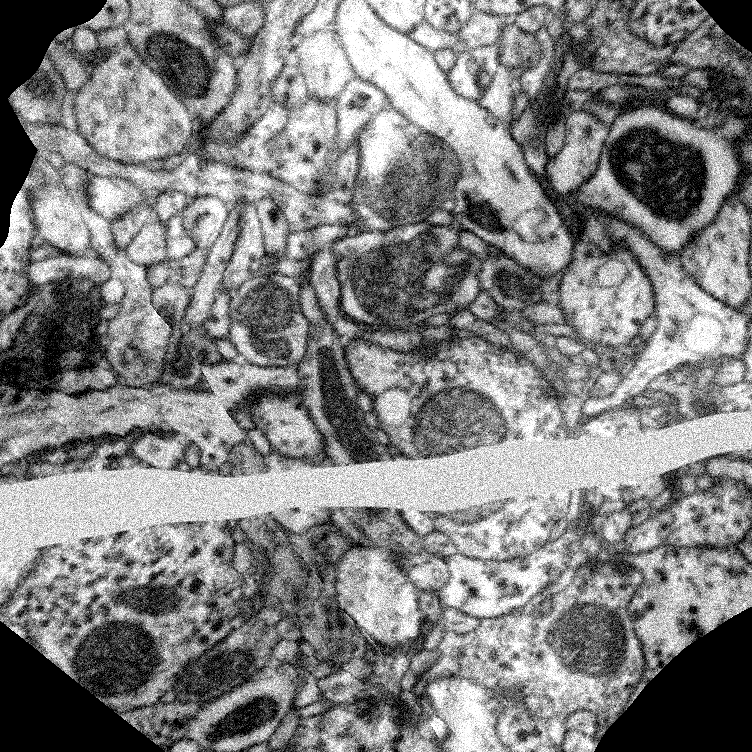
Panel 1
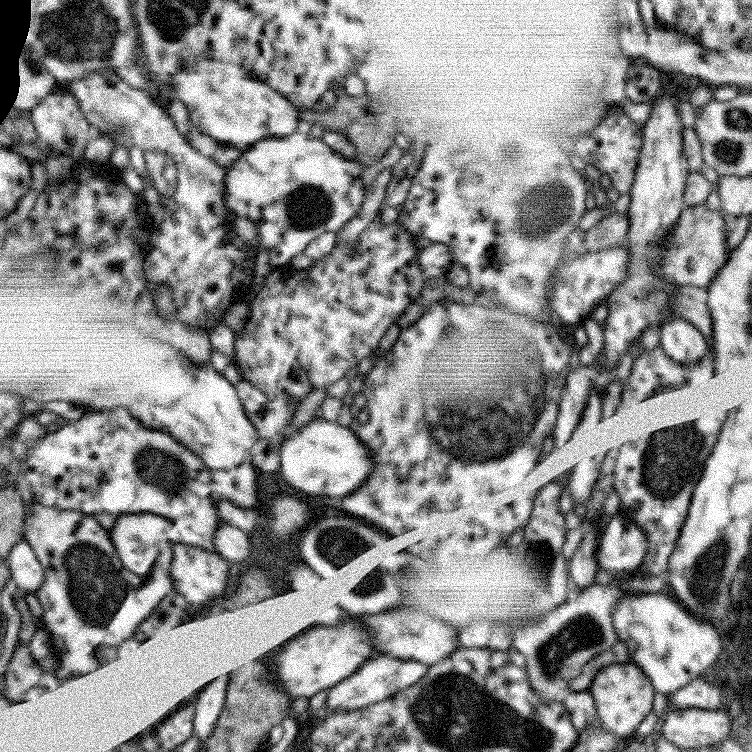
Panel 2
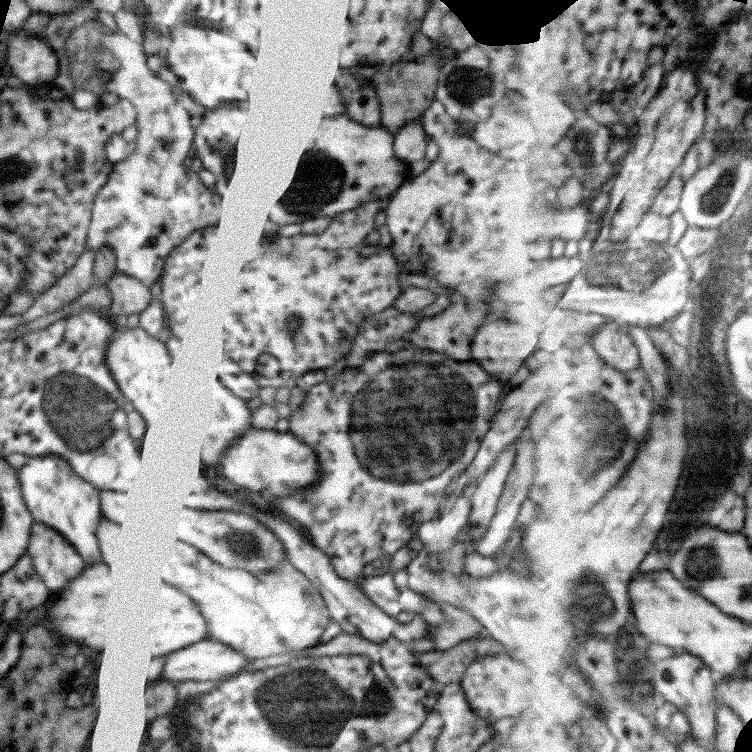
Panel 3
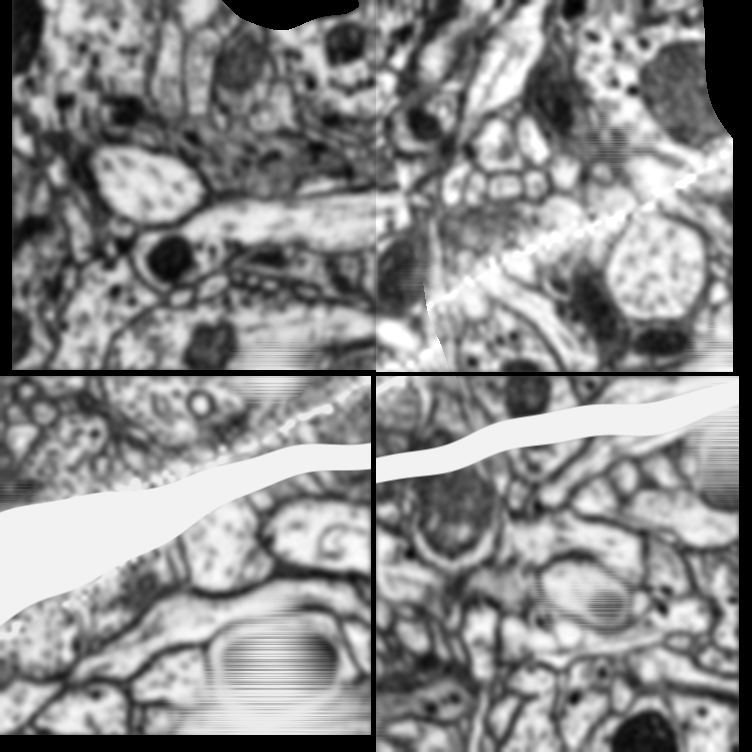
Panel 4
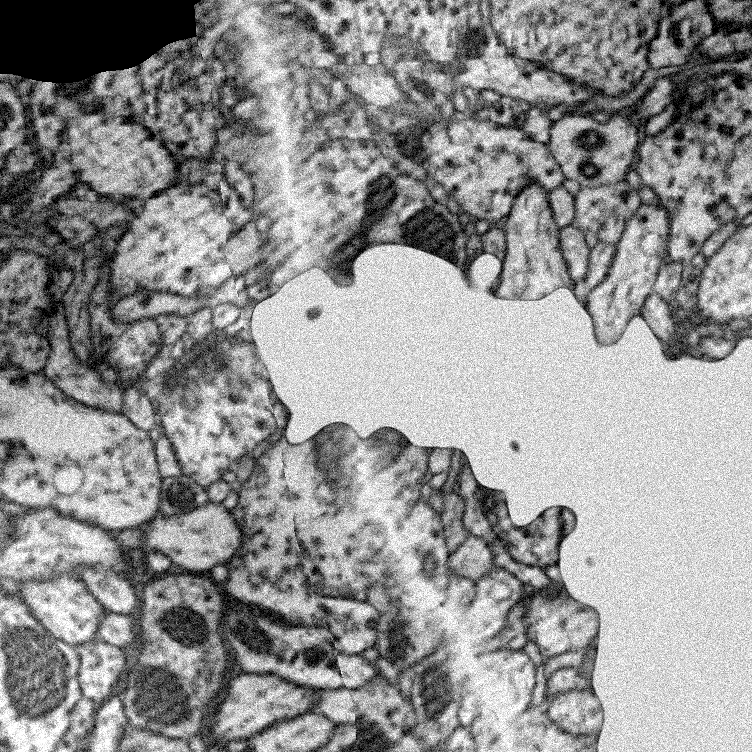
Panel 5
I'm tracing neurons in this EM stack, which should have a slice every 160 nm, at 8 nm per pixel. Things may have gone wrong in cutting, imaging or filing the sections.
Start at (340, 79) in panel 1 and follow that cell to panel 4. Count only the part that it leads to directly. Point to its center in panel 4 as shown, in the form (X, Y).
(701, 526)

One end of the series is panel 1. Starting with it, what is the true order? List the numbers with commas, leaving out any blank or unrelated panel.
1, 4, 3, 2, 5

